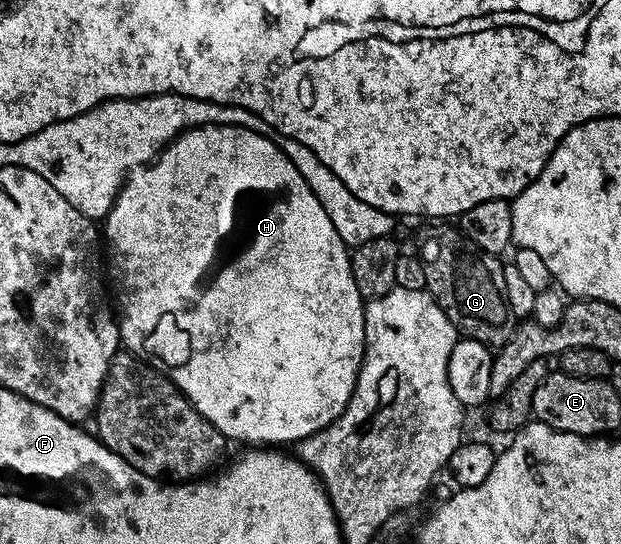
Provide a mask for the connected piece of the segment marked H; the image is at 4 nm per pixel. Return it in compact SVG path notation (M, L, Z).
M248 125L243 126L195 126L192 130L185 130L177 135L148 166L139 166L136 170L129 172L128 178L121 186L121 191L117 194L117 199L113 201L113 206L103 219L103 238L109 241L109 246L113 249L113 266L117 269L117 278L121 281L121 290L125 293L125 315L120 315L119 329L121 332L121 342L128 353L133 354L136 358L142 358L149 365L154 366L161 371L166 378L173 383L189 398L189 403L195 407L210 422L219 428L219 432L227 440L233 438L241 444L285 444L281 442L290 442L296 444L303 438L309 438L315 432L327 428L342 412L347 408L347 404L353 395L353 389L357 383L357 377L361 371L361 361L365 355L365 302L362 299L359 288L355 288L355 276L351 272L350 247L346 246L345 241L335 232L335 224L331 224L331 216L319 204L315 192L303 180L301 173L295 168L295 164L288 156L285 155L284 149L272 142L274 139L268 133L256 134L255 131L249 130Z

